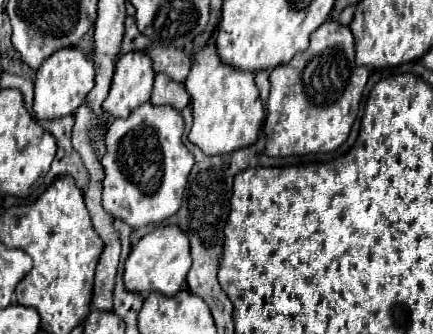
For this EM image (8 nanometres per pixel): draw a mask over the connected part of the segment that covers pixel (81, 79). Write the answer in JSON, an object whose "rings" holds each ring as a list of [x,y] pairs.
{"rings":[[[61,48],[57,54],[49,56],[35,78],[35,114],[37,118],[63,118],[75,114],[85,96],[95,86],[95,70],[93,62],[79,48]]]}

